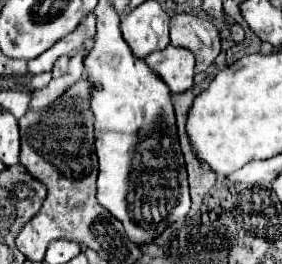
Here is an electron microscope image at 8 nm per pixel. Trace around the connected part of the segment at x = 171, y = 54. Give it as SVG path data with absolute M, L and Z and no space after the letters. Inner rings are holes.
M169 45L163 51L151 53L145 63L151 67L151 71L159 73L159 79L167 83L171 95L183 93L194 85L195 58L187 49Z

